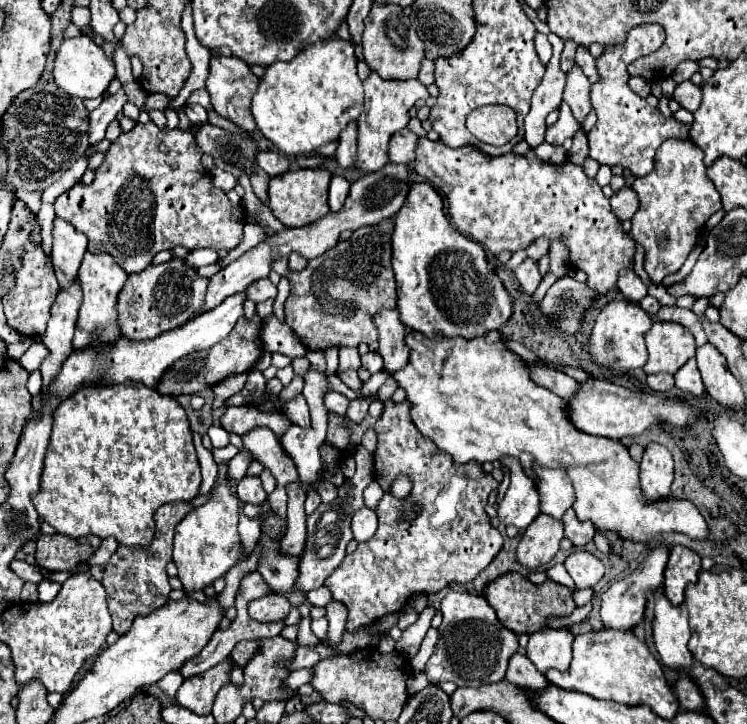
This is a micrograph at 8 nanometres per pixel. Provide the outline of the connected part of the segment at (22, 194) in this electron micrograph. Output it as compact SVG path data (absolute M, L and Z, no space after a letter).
M24 188L15 191L17 199L24 201L33 213L37 214L40 210L40 192L30 192Z

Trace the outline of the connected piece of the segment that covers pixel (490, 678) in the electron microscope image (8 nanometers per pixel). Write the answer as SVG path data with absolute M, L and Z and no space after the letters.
M449 592L439 606L443 622L439 626L439 640L435 652L425 666L429 682L449 680L457 686L483 686L501 682L505 678L507 662L517 652L517 636L507 630L495 616L495 610L485 598L469 592Z

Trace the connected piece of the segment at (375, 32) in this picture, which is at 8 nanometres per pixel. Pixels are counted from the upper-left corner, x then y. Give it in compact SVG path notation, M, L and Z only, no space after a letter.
M375 4L365 20L363 32L363 60L371 72L377 72L383 80L409 80L417 78L423 60L423 42L419 40L409 18L401 6Z

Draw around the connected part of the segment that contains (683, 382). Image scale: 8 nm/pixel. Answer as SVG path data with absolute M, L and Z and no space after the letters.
M691 358L683 368L679 368L675 372L675 386L681 390L681 392L687 392L687 394L693 394L699 402L707 400L709 394L705 394L705 386L701 382L701 374L697 370L697 364L695 364L695 358Z

